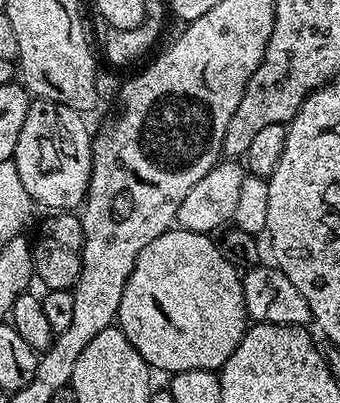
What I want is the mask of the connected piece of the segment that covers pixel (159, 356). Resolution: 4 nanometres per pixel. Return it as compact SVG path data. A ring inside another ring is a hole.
M173 229L150 241L150 245L138 253L138 261L134 261L134 273L130 273L126 281L116 318L120 331L126 333L126 341L138 349L149 368L156 370L157 367L167 373L190 369L219 372L230 353L238 349L250 326L241 272L212 241L206 235Z

